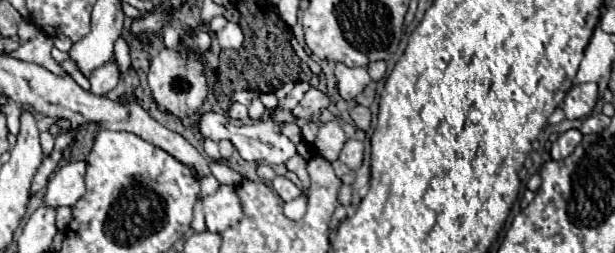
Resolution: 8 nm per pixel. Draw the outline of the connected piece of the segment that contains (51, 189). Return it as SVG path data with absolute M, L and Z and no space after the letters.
M75 161L63 165L55 175L51 175L47 191L43 195L43 205L57 209L61 205L75 205L85 195L85 161Z

